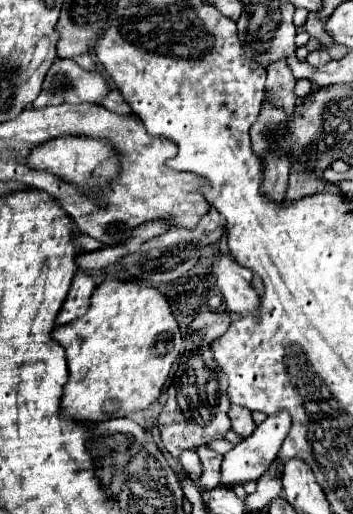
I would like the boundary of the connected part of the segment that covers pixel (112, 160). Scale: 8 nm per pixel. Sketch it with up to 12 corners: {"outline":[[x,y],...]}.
{"outline":[[57,137],[35,147],[29,167],[81,187],[119,169],[107,141]]}

